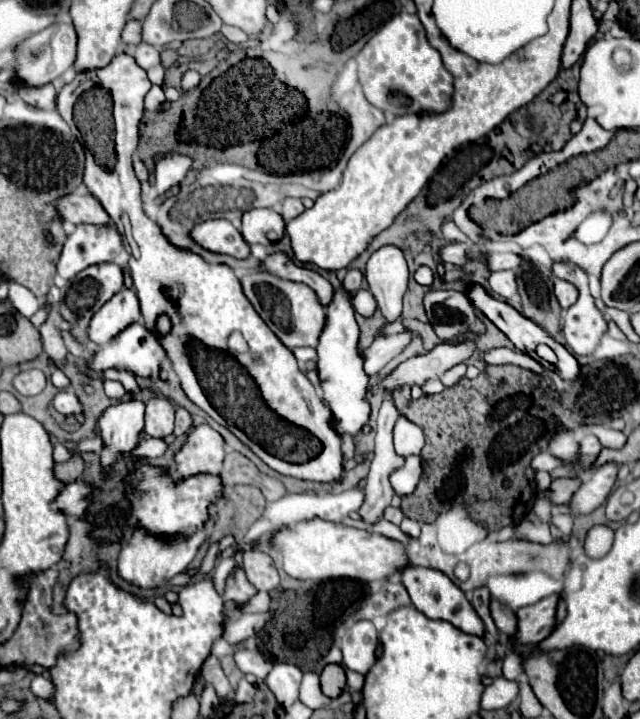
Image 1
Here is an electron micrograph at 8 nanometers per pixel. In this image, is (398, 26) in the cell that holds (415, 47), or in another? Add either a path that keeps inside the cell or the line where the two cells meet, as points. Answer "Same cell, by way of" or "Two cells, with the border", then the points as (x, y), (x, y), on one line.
Same cell, by way of (409, 35)

